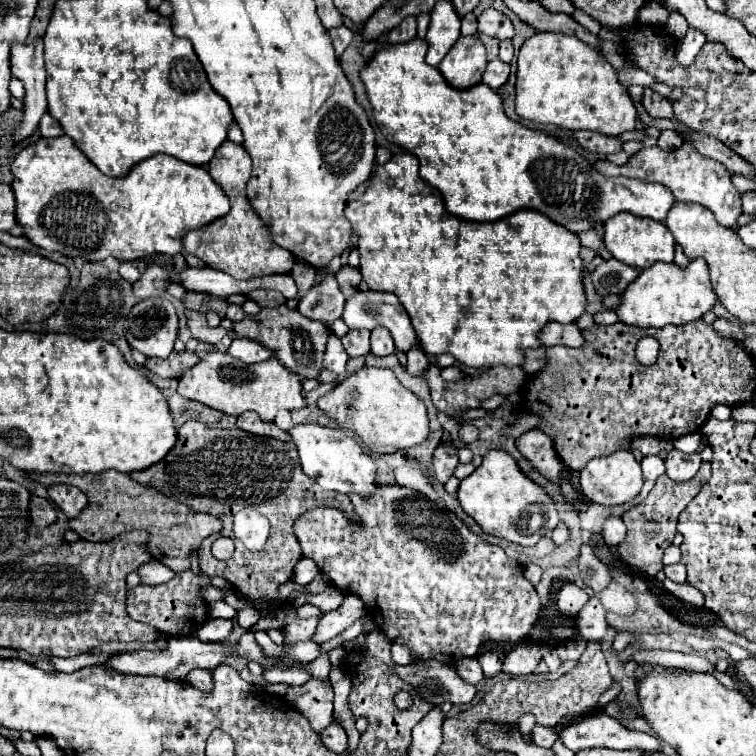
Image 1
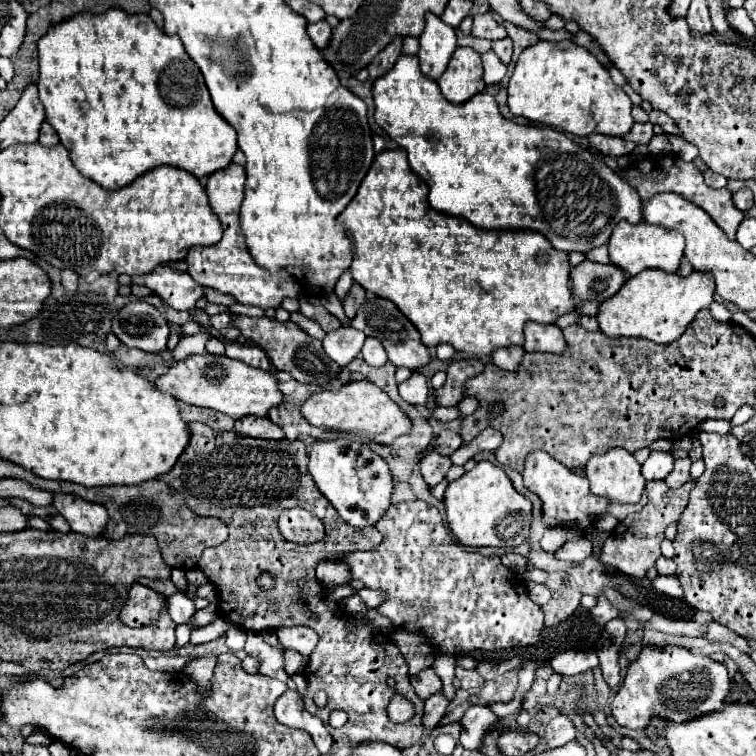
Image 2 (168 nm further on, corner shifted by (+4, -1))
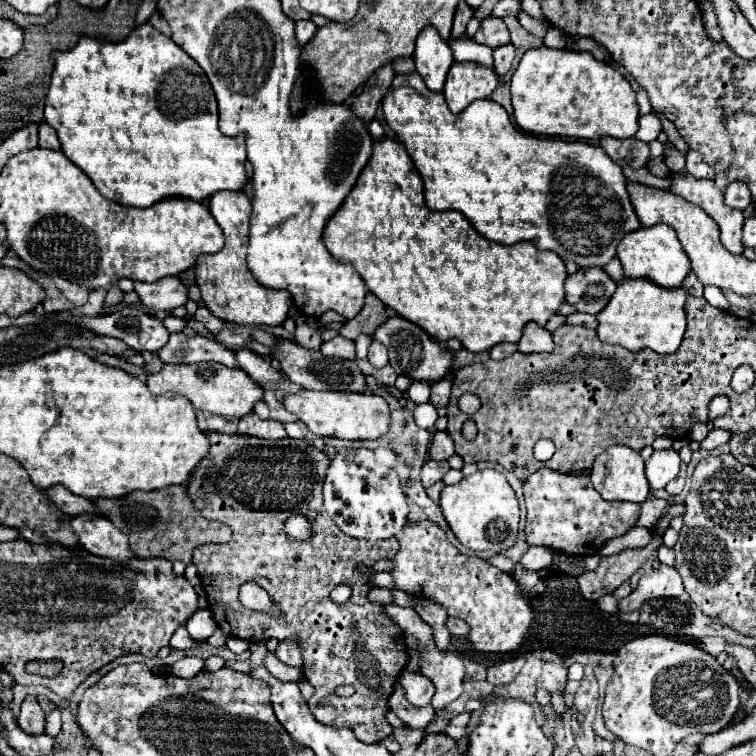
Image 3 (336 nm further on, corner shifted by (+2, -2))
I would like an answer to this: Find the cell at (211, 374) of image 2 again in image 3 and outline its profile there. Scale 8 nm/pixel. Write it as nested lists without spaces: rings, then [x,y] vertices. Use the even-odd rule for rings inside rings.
[[[198,362],[196,366],[176,366],[166,364],[158,374],[150,374],[146,380],[152,394],[174,392],[186,396],[196,410],[206,410],[220,416],[236,416],[242,418],[254,410],[254,404],[264,398],[264,390],[260,384],[252,382],[248,374],[240,368],[226,368],[218,362]]]

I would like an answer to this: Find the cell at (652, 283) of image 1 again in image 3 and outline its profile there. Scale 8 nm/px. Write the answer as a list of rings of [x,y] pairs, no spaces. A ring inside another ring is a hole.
[[[626,278],[618,284],[604,310],[596,314],[598,338],[606,344],[618,344],[628,350],[650,348],[658,354],[672,354],[684,338],[684,304],[688,296],[690,294],[686,288],[660,290],[660,286],[652,286],[652,282],[632,282]]]

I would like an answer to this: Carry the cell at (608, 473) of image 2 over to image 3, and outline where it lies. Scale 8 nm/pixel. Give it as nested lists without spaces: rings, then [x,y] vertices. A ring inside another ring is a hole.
[[[622,444],[604,450],[594,460],[590,478],[604,500],[644,502],[650,494],[642,456]]]

